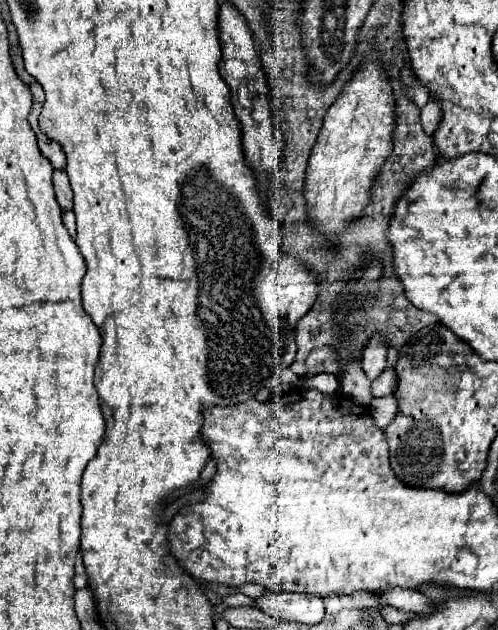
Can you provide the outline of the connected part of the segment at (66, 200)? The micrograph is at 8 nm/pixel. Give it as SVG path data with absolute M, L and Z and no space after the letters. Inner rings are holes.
M54 170L54 192L56 192L56 200L58 200L60 208L70 210L72 208L72 190L68 184L66 170Z

